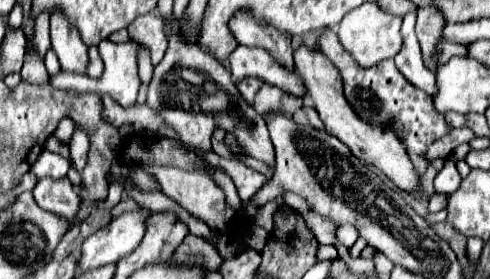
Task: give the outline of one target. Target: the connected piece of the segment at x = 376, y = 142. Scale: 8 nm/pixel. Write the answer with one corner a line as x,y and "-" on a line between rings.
304,42
294,50
294,64
296,64
296,72
304,80
306,94
312,98
328,134
340,138
352,150
352,154
356,154
360,160
374,164
378,170
382,170
388,178
392,178
392,182
398,188
412,194
418,192
420,178
414,172
414,166
406,154
406,148
400,144
400,140
392,130
384,130
382,126
372,126
356,116
356,112
348,106
342,94
342,78
336,66
328,58
324,58
324,54
318,48
310,48

